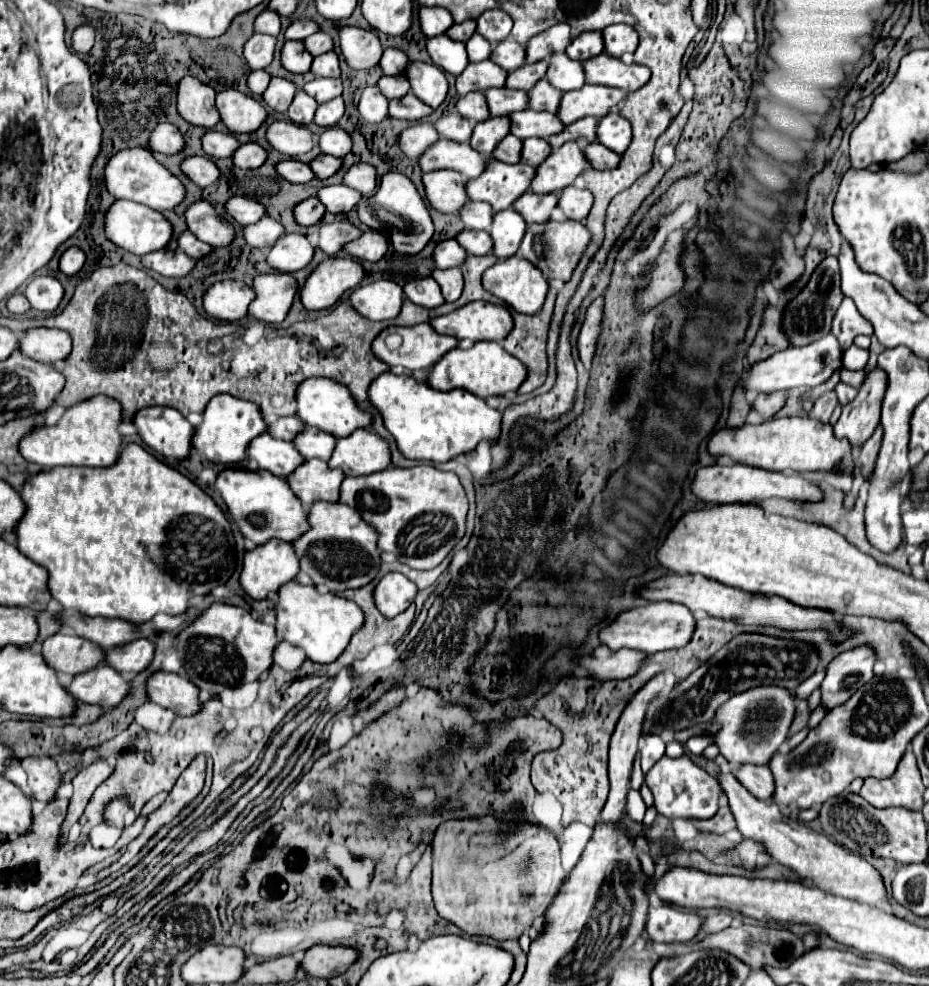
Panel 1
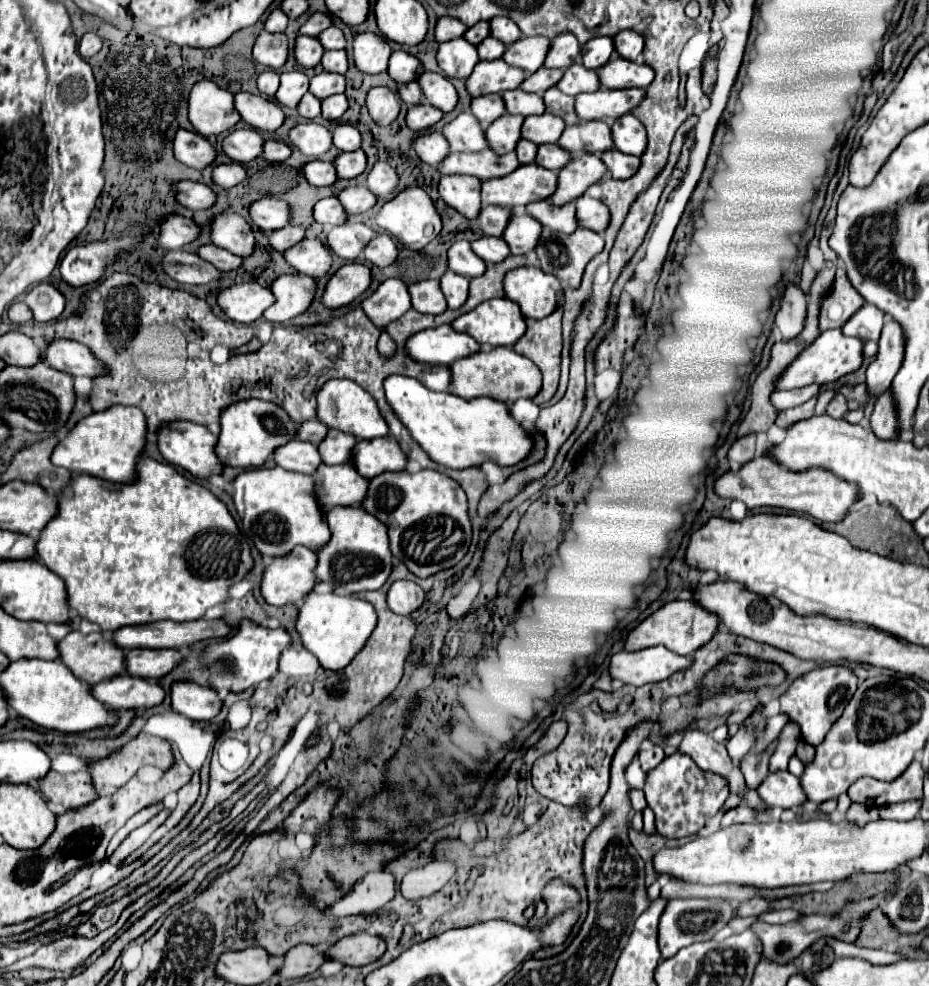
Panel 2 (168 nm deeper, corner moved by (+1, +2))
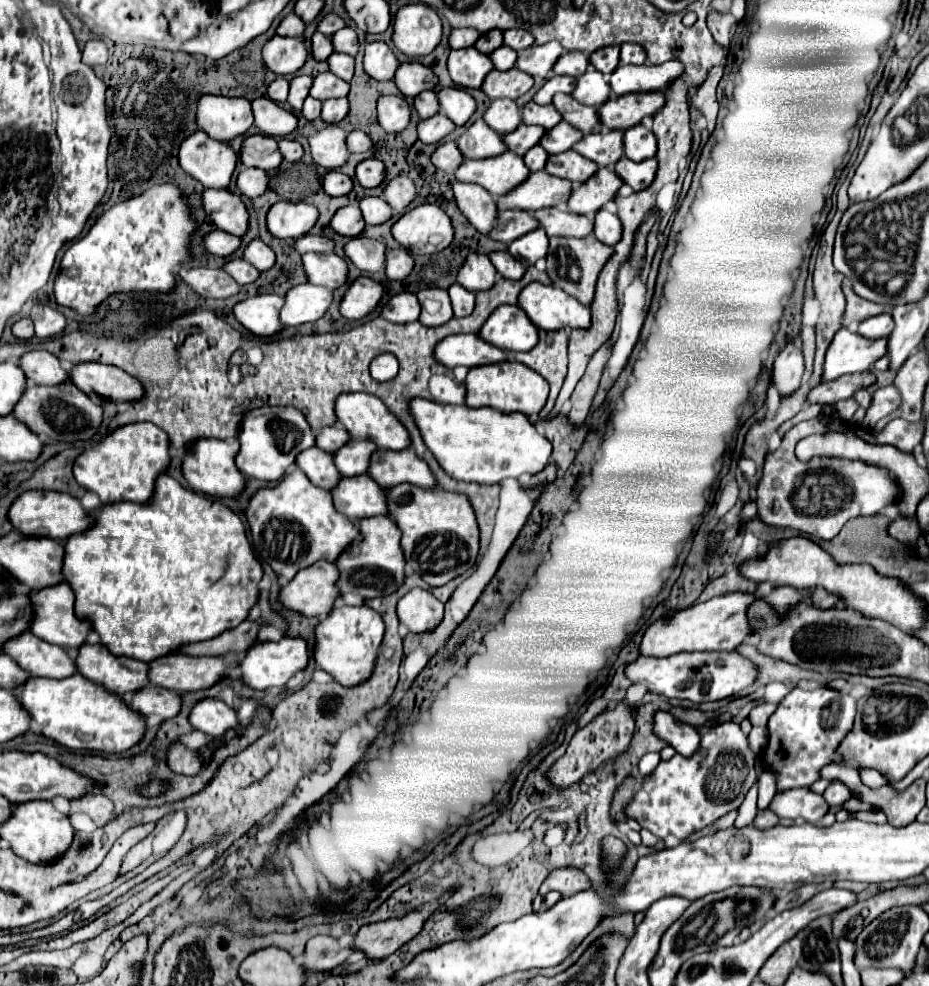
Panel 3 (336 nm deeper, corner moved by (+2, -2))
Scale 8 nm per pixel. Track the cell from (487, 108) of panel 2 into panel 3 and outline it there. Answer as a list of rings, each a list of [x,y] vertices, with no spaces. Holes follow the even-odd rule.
[[[509,98],[493,100],[487,106],[483,120],[497,134],[505,134],[505,132],[511,132],[513,128],[517,128],[521,124],[521,112],[519,112],[519,106]]]

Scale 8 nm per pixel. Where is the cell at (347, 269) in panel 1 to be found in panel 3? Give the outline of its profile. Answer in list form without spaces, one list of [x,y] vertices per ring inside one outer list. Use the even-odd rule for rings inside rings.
[[[359,276],[347,286],[339,302],[339,312],[349,320],[359,320],[377,306],[381,294],[383,294],[383,286],[379,282],[367,276]]]

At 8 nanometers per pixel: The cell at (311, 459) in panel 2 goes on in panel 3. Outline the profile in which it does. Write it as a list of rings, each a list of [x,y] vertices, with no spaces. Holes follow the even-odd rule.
[[[317,446],[299,452],[295,466],[299,470],[303,470],[313,484],[317,484],[319,488],[325,488],[325,490],[333,488],[333,484],[337,484],[337,480],[341,478],[333,464],[331,454],[319,450]]]

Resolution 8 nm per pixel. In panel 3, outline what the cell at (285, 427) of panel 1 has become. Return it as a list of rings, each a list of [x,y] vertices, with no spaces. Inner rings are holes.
[[[333,424],[333,426],[325,426],[315,436],[315,446],[325,452],[335,452],[337,448],[341,448],[341,444],[345,444],[345,440],[349,440],[349,434],[345,432],[345,428],[341,428],[339,424]]]

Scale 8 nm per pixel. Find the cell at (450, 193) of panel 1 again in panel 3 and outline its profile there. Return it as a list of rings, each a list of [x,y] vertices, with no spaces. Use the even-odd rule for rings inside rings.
[[[453,182],[453,194],[463,216],[481,232],[487,234],[493,228],[493,220],[497,218],[495,198],[479,184]]]

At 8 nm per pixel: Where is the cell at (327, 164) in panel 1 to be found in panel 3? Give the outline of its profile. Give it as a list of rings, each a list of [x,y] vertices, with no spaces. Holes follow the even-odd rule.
[[[367,158],[367,160],[363,160],[363,162],[357,164],[355,176],[357,176],[357,180],[359,180],[359,184],[363,188],[375,188],[385,178],[385,166],[377,158]]]

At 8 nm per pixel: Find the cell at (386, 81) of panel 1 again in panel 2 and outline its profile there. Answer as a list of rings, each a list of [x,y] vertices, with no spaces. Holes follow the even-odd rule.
[[[410,82],[406,86],[400,86],[400,100],[406,102],[408,106],[420,104],[422,102],[422,88],[418,82]]]

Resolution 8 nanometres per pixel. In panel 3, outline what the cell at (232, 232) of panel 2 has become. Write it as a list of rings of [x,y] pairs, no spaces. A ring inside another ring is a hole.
[[[255,238],[255,240],[251,240],[251,242],[243,248],[243,258],[245,258],[247,262],[251,262],[255,268],[265,270],[265,268],[269,268],[269,264],[273,264],[275,254],[273,254],[273,250],[271,250],[261,238]]]

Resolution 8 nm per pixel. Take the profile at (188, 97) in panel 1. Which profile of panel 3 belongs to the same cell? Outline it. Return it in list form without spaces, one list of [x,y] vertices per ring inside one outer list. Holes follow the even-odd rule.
[[[203,94],[197,102],[197,126],[209,138],[229,142],[253,124],[247,98],[227,98]]]

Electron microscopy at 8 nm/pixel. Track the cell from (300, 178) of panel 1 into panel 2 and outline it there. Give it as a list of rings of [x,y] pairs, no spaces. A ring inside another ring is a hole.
[[[314,160],[304,166],[304,176],[312,186],[332,186],[338,180],[336,168],[332,162]]]

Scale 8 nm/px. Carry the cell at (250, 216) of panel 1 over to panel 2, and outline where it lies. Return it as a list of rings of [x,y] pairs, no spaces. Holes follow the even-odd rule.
[[[266,196],[250,206],[250,216],[264,232],[274,232],[284,228],[290,222],[290,204],[286,200],[278,200],[272,196]]]

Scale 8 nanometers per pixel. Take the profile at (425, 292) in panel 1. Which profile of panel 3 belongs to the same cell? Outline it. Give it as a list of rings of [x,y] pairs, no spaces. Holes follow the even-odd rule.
[[[425,288],[417,292],[419,304],[421,304],[421,316],[419,322],[425,326],[441,326],[447,320],[453,318],[451,300],[447,290],[441,288]]]

